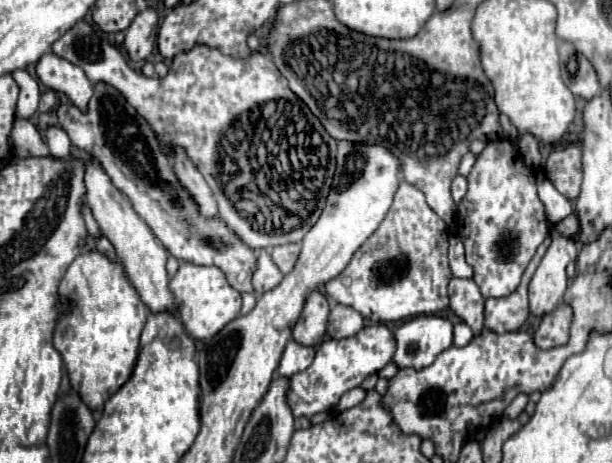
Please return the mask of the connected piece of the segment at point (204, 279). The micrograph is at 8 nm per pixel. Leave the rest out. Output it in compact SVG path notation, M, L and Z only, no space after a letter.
M183 263L175 277L169 281L169 289L175 295L181 323L185 325L187 335L193 339L211 339L231 319L235 319L241 309L241 293L227 283L223 271L217 267L199 267L193 263Z

